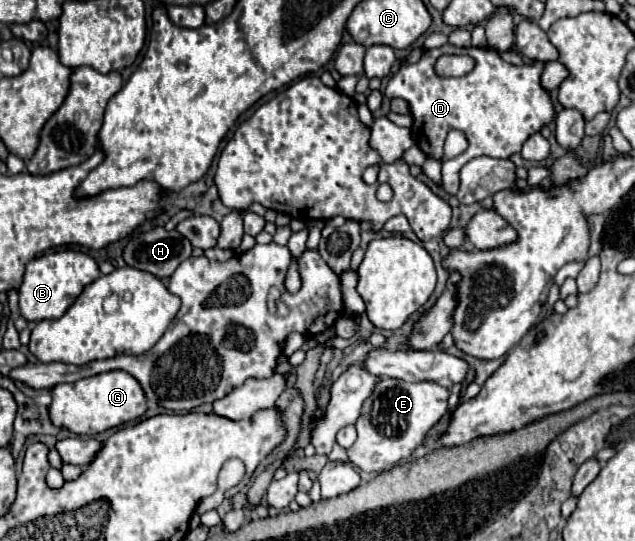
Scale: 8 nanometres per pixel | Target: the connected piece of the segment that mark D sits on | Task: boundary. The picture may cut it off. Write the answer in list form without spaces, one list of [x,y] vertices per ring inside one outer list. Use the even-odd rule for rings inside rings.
[[[444,44],[440,48],[428,50],[420,62],[400,68],[386,86],[388,98],[404,98],[410,104],[418,146],[426,156],[442,158],[442,148],[446,134],[456,128],[462,130],[470,142],[468,150],[442,164],[442,188],[448,194],[458,192],[458,172],[460,168],[476,158],[510,158],[520,152],[522,144],[542,126],[548,126],[554,118],[554,104],[550,90],[540,86],[540,76],[544,72],[544,62],[532,62],[514,66],[504,62],[494,50],[488,48],[456,48]],[[440,54],[468,54],[474,58],[474,70],[462,78],[440,78],[434,72],[434,62]]]

